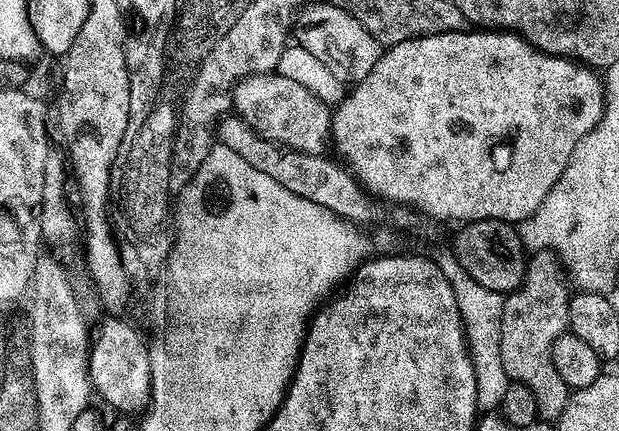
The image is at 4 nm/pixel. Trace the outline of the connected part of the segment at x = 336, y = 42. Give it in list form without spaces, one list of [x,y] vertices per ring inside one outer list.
[[[331,2],[305,3],[296,14],[294,40],[299,47],[310,50],[310,54],[314,54],[318,62],[330,66],[334,78],[338,78],[346,86],[354,85],[366,78],[366,74],[374,70],[374,62],[378,62],[382,51],[382,46],[364,29],[358,18],[354,18],[344,8],[334,6]]]

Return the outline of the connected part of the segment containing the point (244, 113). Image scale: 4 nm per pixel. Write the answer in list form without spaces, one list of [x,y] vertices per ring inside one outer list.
[[[279,74],[247,76],[230,95],[235,115],[262,138],[315,156],[321,155],[324,147],[329,147],[333,109],[298,86],[298,82],[290,82],[290,78]]]

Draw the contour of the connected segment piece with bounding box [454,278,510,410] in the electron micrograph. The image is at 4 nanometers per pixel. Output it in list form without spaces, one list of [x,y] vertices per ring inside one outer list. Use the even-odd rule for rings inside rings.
[[[472,279],[462,280],[454,289],[460,307],[460,319],[464,322],[468,355],[472,357],[472,369],[476,372],[476,403],[481,409],[490,410],[499,407],[502,394],[506,394],[510,383],[503,366],[500,365],[500,319],[504,309],[504,296],[476,284]]]

